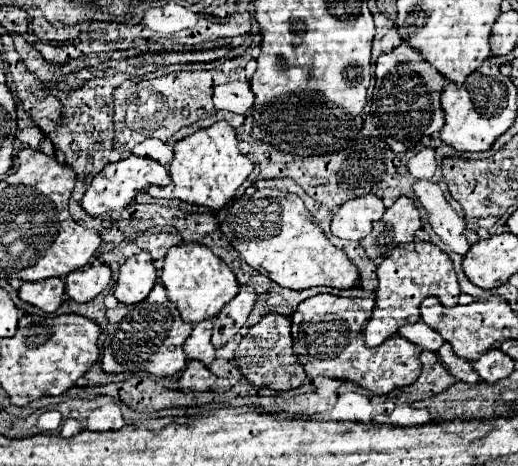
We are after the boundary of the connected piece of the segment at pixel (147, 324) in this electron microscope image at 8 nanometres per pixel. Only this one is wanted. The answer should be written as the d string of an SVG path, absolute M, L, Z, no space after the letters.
M157 283L149 297L141 303L119 303L115 309L107 311L107 325L99 339L99 347L103 353L101 367L107 373L149 371L157 377L169 377L187 365L183 343L191 335L191 331L193 325L181 319L177 307L169 301L165 287Z

